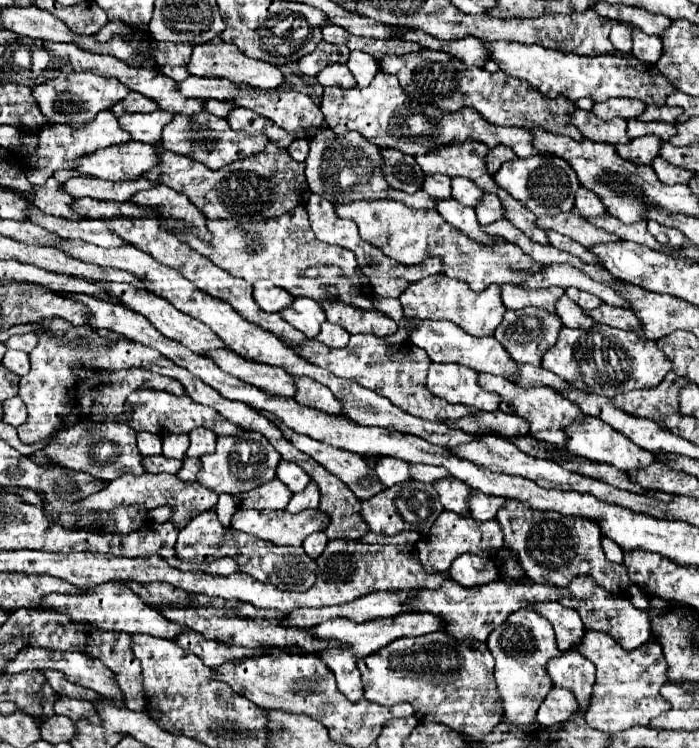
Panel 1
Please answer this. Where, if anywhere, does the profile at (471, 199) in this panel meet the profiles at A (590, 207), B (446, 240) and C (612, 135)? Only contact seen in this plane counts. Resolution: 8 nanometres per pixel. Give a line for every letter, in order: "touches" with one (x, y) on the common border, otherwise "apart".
A: apart
B: apart
C: apart

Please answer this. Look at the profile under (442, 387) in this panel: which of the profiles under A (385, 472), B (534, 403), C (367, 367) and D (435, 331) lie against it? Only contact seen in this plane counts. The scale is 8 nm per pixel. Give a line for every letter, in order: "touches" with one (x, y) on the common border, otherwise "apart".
A: apart
B: touches (488, 390)
C: touches (444, 398)
D: touches (456, 363)

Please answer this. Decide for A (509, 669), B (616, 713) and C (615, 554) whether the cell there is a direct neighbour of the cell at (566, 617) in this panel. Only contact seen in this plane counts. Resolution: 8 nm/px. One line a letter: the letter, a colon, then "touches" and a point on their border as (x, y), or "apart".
A: touches (550, 625)
B: touches (580, 640)
C: apart

